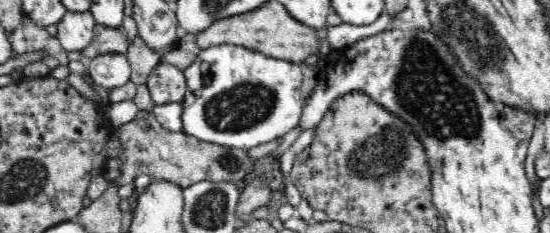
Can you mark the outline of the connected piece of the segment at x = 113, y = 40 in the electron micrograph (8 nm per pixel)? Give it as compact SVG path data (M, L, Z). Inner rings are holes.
M97 25L94 29L94 39L79 52L82 60L87 62L108 53L127 54L130 43L122 31L123 29L116 30Z

